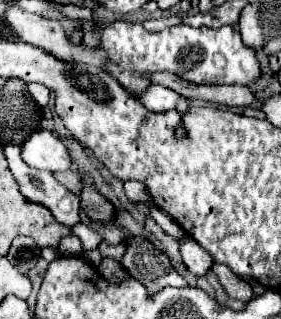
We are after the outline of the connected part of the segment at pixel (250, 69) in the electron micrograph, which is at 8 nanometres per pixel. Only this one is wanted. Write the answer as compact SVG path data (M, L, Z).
M115 20L113 24L103 28L97 48L103 50L107 56L103 70L107 74L111 74L111 78L115 78L135 98L139 98L153 84L151 76L157 72L171 72L187 82L193 82L193 84L243 84L243 86L255 82L261 72L259 62L257 62L257 54L251 48L247 48L241 42L241 34L229 26L215 30L215 28L207 28L207 26L191 28L191 26L179 24L179 26L165 28L163 32L147 32L141 24Z

